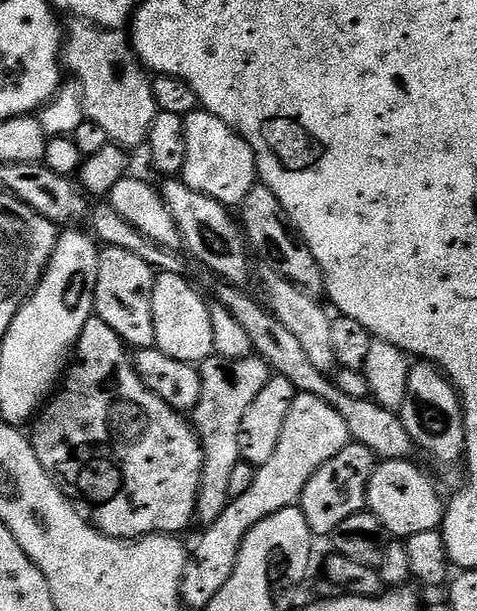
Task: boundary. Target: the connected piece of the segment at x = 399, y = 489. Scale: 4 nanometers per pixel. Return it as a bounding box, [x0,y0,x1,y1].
[366,459,444,537]

